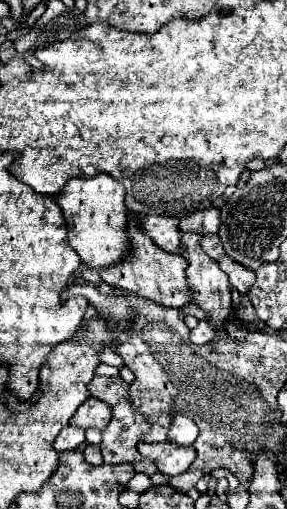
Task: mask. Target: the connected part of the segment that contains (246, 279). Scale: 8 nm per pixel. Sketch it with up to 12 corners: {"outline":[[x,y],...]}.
{"outline":[[229,256],[219,260],[219,268],[229,276],[233,288],[245,294],[255,274]]}

